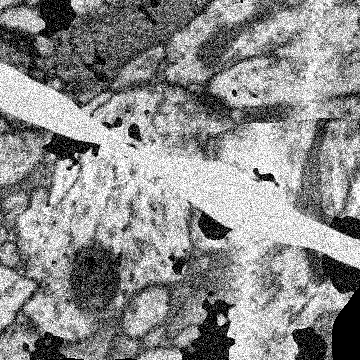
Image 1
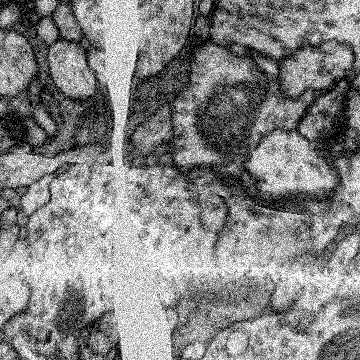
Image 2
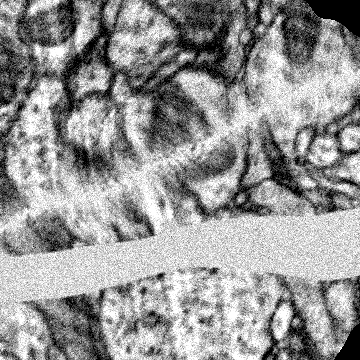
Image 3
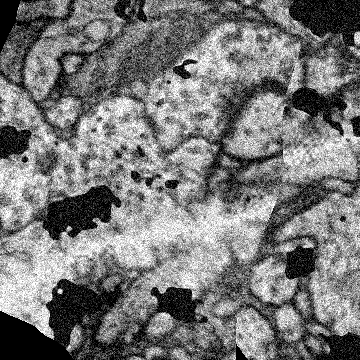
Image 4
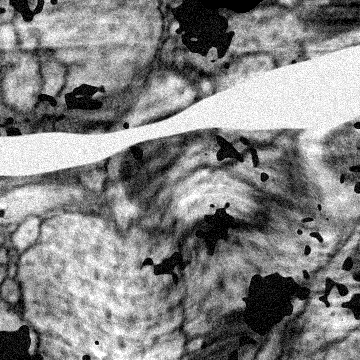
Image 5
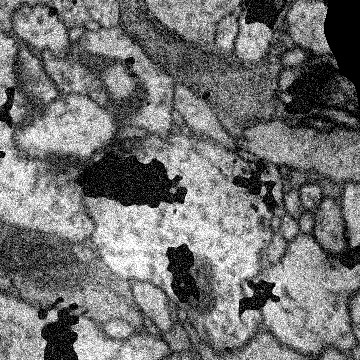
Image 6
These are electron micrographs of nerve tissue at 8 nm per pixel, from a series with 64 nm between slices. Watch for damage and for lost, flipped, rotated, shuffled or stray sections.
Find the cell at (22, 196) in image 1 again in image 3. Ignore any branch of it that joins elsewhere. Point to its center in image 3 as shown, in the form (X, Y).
(295, 341)

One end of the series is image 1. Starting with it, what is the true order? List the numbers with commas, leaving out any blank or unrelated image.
1, 6, 2, 5, 4, 3

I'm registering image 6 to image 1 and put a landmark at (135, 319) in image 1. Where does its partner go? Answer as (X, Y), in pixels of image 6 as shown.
(165, 307)

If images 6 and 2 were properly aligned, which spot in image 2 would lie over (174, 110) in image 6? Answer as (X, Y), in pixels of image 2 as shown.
(171, 139)

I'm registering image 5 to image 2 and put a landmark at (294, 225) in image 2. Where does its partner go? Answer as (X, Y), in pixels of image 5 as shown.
(240, 275)

